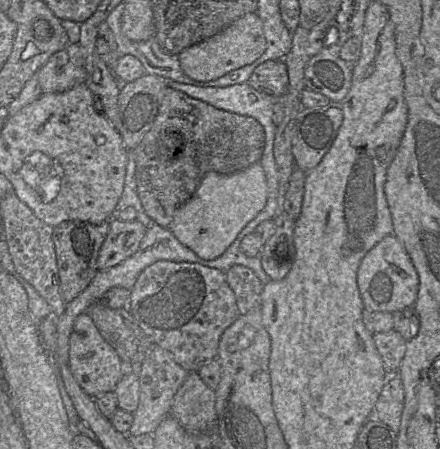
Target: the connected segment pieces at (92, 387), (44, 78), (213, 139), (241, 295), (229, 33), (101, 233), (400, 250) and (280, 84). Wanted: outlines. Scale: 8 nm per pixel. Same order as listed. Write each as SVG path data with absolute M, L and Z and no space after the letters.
M83 312L74 321L69 337L69 369L81 389L92 398L114 392L126 371L118 353L101 336L88 312Z
M69 43L54 53L36 75L42 94L61 93L86 83L87 71L81 45Z
M164 88L160 92L155 121L134 150L137 192L146 214L153 223L169 228L175 212L193 196L205 174L211 171L221 174L239 172L261 160L264 146L264 129L254 118L221 110L182 91Z
M233 265L226 272L226 280L234 292L240 315L261 307L262 284L255 273L242 265Z
M252 12L241 16L220 33L183 50L178 58L183 72L188 77L208 82L252 64L261 57L266 47L263 23L257 12Z
M79 220L64 221L54 228L52 239L60 279L60 295L66 303L76 298L98 271L98 253L108 234L108 229L109 222L95 225Z
M388 235L361 260L357 271L357 284L364 309L393 313L414 305L419 289L419 277L404 246L395 235Z
M269 60L255 68L247 82L256 91L273 98L288 92L289 77L284 60Z

